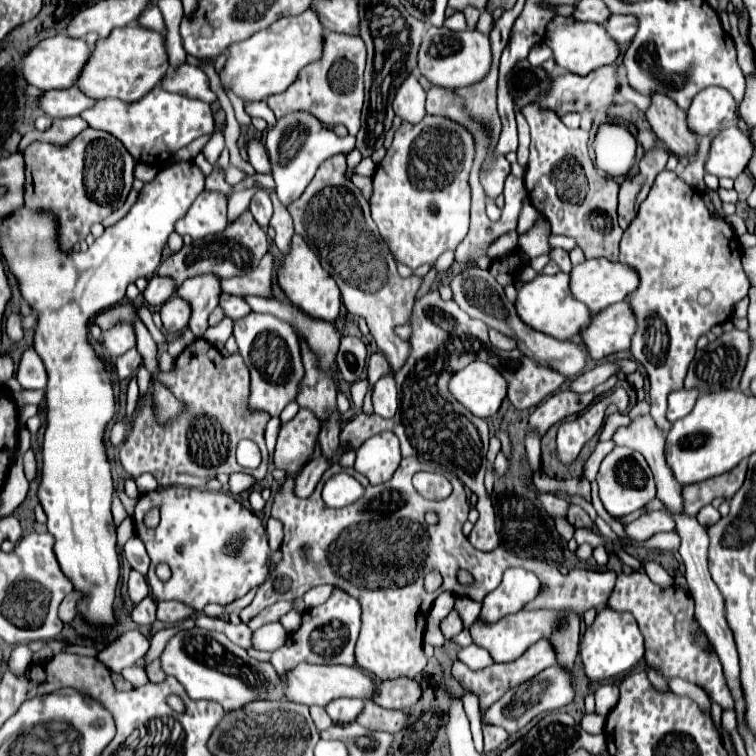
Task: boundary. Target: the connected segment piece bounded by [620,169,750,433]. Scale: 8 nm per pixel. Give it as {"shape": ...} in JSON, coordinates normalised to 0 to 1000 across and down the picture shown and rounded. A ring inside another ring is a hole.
{"shape":[[[873,226],[868,239],[857,255],[857,261],[847,269],[841,287],[833,300],[825,306],[820,319],[820,348],[836,353],[847,366],[847,380],[831,390],[831,401],[836,403],[836,414],[841,417],[841,443],[836,443],[836,472],[852,483],[860,501],[860,538],[862,552],[878,573],[889,565],[881,554],[881,528],[889,517],[902,515],[907,491],[921,467],[921,451],[926,443],[937,440],[944,430],[963,425],[971,403],[989,390],[992,372],[981,356],[979,340],[981,327],[974,319],[971,303],[950,284],[942,284],[937,274],[931,274],[929,258],[907,245],[892,226]],[[868,417],[878,427],[881,438],[868,438]]]}

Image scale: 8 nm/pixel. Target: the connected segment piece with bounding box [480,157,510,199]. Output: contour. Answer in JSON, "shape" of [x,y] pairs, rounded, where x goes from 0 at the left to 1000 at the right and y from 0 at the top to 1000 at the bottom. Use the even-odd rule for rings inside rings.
{"shape":[[[661,208],[653,216],[651,226],[646,226],[646,229],[640,229],[635,234],[638,237],[638,247],[640,247],[640,253],[643,253],[643,258],[648,263],[656,263],[664,255],[664,247],[667,247],[667,239],[669,239],[672,231],[675,231],[675,216],[667,208]]]}

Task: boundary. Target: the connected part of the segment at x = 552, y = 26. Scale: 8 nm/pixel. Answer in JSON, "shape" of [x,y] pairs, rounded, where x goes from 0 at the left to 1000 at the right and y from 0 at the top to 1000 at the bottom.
{"shape":[[[733,22],[730,30],[725,30],[722,60],[730,65],[735,86],[741,91],[762,97],[762,99],[778,99],[788,89],[812,83],[817,78],[817,73],[820,73],[817,60],[804,49],[802,38],[796,33],[762,28],[757,22]]]}

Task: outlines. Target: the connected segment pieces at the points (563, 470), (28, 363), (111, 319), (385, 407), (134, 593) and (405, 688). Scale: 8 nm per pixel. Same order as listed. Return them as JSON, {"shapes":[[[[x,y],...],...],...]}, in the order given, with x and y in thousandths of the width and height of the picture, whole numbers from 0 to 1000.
{"shapes":[[[[728,567],[720,578],[717,578],[717,623],[728,631],[741,631],[741,634],[754,634],[754,631],[765,631],[770,626],[770,618],[778,607],[778,602],[784,598],[791,586],[792,574],[787,575],[775,586],[772,597],[767,597],[767,607],[762,607],[762,612],[746,615],[735,607],[735,583],[733,583],[733,567]]],[[[34,462],[34,464],[29,467],[21,501],[26,504],[26,509],[29,509],[32,515],[58,515],[58,512],[61,512],[63,493],[61,493],[61,488],[58,488],[56,475],[48,470],[45,462]]],[[[161,401],[161,403],[151,403],[135,414],[130,414],[124,419],[124,430],[130,430],[132,435],[143,435],[143,433],[151,433],[156,427],[175,427],[177,422],[183,422],[180,417],[180,409],[175,401]]],[[[513,493],[508,501],[503,501],[495,509],[492,530],[495,530],[497,549],[503,549],[508,554],[519,554],[521,552],[521,546],[526,541],[526,520],[524,520],[524,509],[521,509],[521,501],[519,501],[519,493]]],[[[172,755],[172,766],[169,766],[169,790],[172,790],[172,795],[180,800],[180,798],[185,798],[196,784],[198,784],[198,776],[196,776],[196,771],[193,771],[193,763],[185,761],[183,755]]],[[[513,898],[500,906],[495,930],[508,938],[545,938],[556,925],[556,906],[548,898]]]]}

